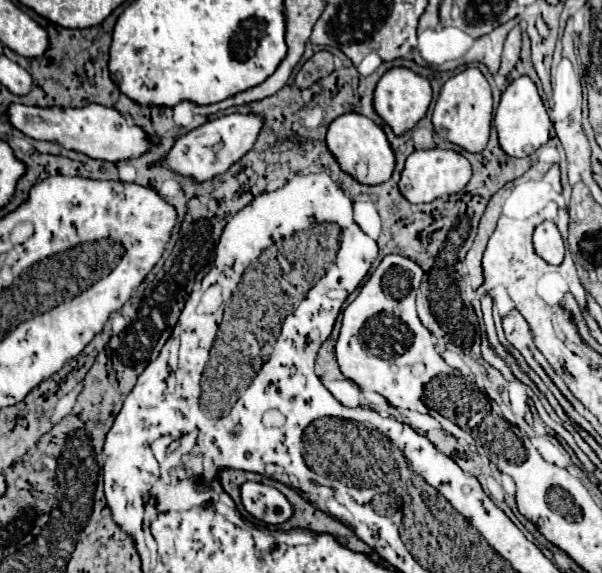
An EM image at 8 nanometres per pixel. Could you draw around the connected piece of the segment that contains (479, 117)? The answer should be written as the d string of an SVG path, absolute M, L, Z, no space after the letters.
M466 68L464 72L446 80L434 104L432 124L434 124L434 132L440 138L460 146L466 152L478 154L484 150L492 126L492 90L478 68Z

